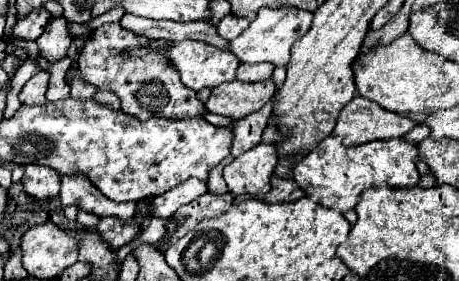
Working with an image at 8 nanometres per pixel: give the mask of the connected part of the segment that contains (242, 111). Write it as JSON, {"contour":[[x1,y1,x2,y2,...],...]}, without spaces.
{"contour":[[273,79,263,83,243,83,243,81,225,81,217,85,205,107,211,113,227,115,233,119,243,119,255,111,259,111,267,101,273,99,277,87]]}

